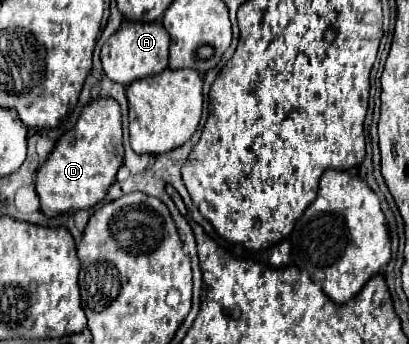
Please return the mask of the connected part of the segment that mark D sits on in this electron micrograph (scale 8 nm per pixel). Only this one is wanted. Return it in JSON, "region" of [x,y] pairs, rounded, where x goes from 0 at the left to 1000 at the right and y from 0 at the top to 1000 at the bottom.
{"region":[[[235,285],[200,314],[200,331],[176,378],[166,378],[122,442],[117,465],[88,506],[88,558],[98,570],[98,610],[112,628],[147,616],[186,616],[230,605],[254,581],[264,547],[284,529],[284,500],[303,471],[298,436],[298,349],[293,308],[274,285]]]}

